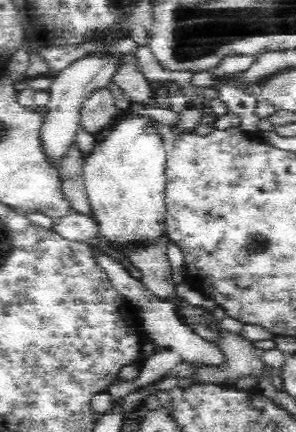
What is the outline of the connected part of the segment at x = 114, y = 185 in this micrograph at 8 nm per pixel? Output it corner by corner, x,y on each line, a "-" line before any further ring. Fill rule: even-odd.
131,117
120,120
110,128
96,143
93,152
83,163
83,184
87,193
91,217
97,227
97,236
101,242
107,242
113,250
142,251
161,241
168,240
167,207
166,207
166,152
161,137
155,134
155,129
149,127
145,117

